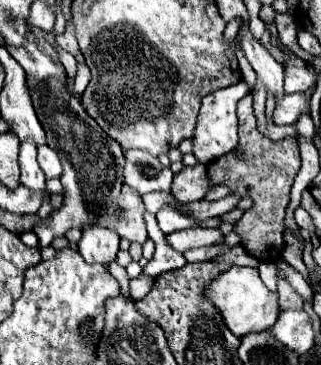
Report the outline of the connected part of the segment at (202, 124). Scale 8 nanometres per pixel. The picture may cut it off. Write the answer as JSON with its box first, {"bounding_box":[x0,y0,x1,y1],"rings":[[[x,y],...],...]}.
{"bounding_box":[193,82,249,164],"rings":[[[245,82],[231,84],[227,88],[219,88],[215,92],[209,92],[205,100],[201,100],[201,110],[193,134],[193,154],[201,164],[209,164],[215,158],[233,152],[239,146],[239,134],[237,134],[237,102],[249,92],[249,86]]]}

